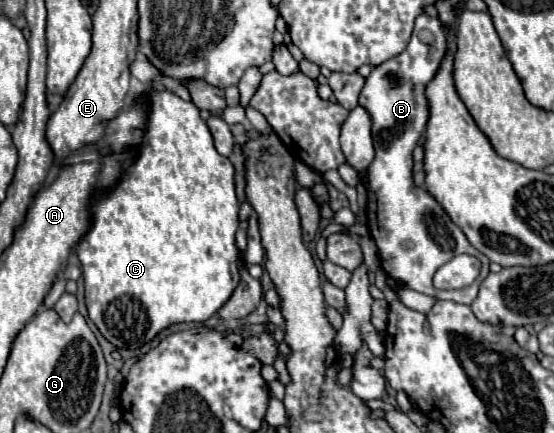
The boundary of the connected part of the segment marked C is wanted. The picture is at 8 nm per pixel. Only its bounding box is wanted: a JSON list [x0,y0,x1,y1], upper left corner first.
[77,88,239,348]

